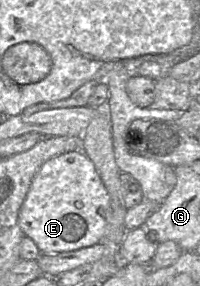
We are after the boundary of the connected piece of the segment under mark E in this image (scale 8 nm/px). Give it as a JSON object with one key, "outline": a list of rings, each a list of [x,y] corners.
{"outline":[[[82,150],[47,160],[32,178],[18,213],[18,224],[41,253],[73,251],[102,240],[109,221],[110,196],[93,162]]]}

